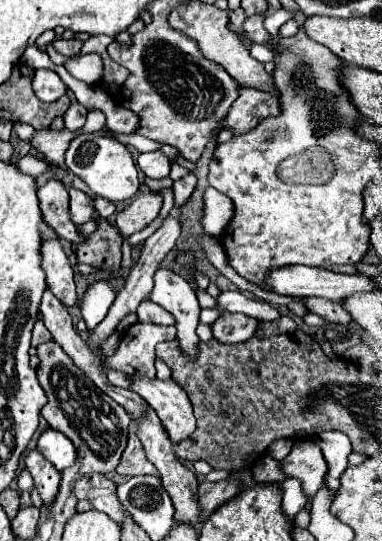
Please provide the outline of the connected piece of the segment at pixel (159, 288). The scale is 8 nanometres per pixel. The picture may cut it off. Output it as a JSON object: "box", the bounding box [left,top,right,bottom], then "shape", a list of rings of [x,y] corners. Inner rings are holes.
{"box":[149,268,201,358],"shape":[[[159,268],[153,276],[153,290],[151,290],[149,298],[175,316],[177,340],[179,340],[183,352],[189,354],[191,358],[195,358],[197,342],[199,342],[195,328],[199,324],[201,306],[197,302],[195,292],[189,286],[189,282],[169,268]]]}

